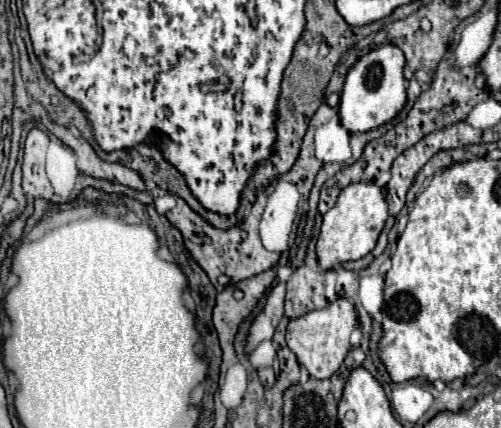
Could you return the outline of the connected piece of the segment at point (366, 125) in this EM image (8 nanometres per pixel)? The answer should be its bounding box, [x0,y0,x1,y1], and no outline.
[339,44,407,134]

